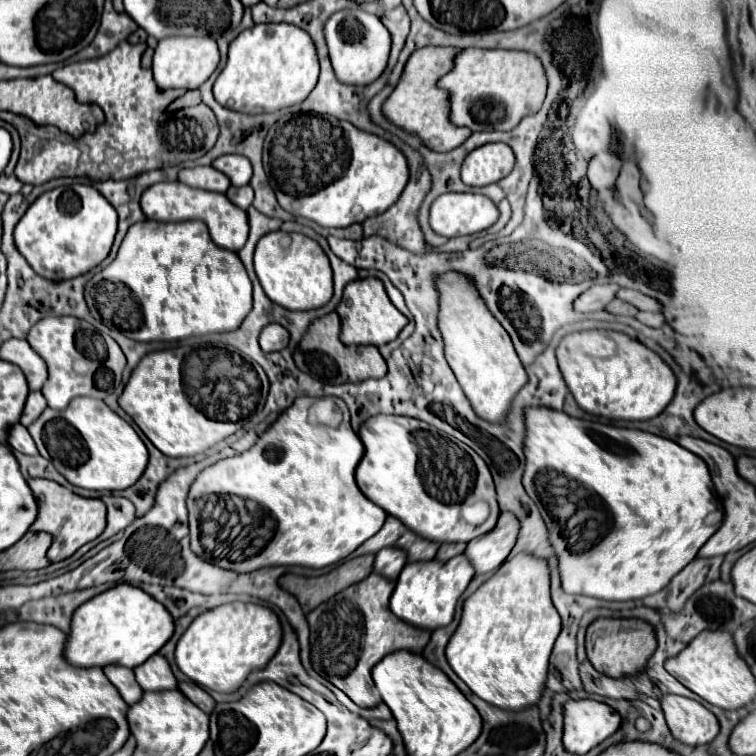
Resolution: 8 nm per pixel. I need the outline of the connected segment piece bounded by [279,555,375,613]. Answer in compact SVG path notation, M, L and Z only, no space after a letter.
M375 555L353 557L319 577L303 577L303 575L287 573L279 579L279 585L285 591L293 593L299 599L303 611L309 613L317 605L321 605L323 601L333 597L335 593L347 589L353 583L363 581L373 571L373 559L375 559Z

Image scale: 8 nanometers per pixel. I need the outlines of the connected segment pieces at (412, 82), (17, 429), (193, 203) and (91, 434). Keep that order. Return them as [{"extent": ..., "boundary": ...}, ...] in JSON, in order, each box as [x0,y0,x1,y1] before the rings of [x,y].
[{"extent":[383,47,471,151],"boundary":[[[431,47],[431,49],[419,49],[419,53],[413,53],[405,65],[403,77],[397,83],[395,91],[383,105],[383,113],[401,129],[409,133],[417,133],[423,143],[433,151],[451,151],[465,143],[471,135],[467,127],[457,127],[449,119],[449,93],[441,87],[437,87],[437,81],[447,75],[453,69],[453,61],[461,53],[461,49],[451,47]]]},{"extent":[9,423,37,455],"boundary":[[[17,423],[11,427],[11,433],[9,433],[9,445],[15,449],[15,451],[21,451],[25,455],[37,455],[37,447],[29,435],[29,431]]]},{"extent":[141,181,249,251],"boundary":[[[161,181],[151,185],[143,195],[141,195],[141,209],[147,215],[147,219],[155,221],[187,221],[187,219],[201,219],[207,223],[211,239],[229,251],[239,251],[249,233],[249,223],[247,223],[247,213],[227,201],[223,193],[213,193],[213,191],[203,191],[203,189],[193,189],[187,187],[185,183],[179,181]]]},{"extent":[37,397,147,491],"boundary":[[[75,397],[67,409],[45,409],[37,425],[43,425],[43,445],[51,455],[53,467],[75,487],[95,491],[123,491],[143,475],[147,449],[135,429],[113,413],[101,399]]]}]

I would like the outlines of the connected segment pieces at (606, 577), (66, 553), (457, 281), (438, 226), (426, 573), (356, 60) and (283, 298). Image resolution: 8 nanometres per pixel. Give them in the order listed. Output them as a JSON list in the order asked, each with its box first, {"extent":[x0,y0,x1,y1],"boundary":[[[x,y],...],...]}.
[{"extent":[523,407,723,601],"boundary":[[[547,407],[525,409],[523,417],[523,487],[547,523],[551,545],[559,557],[561,583],[567,593],[605,601],[631,601],[653,595],[667,587],[719,529],[723,507],[713,493],[709,469],[703,459],[675,441],[639,429],[569,417]]]},{"extent":[27,479,105,561],"boundary":[[[27,479],[31,493],[35,493],[35,501],[39,501],[39,517],[31,525],[31,531],[45,531],[53,537],[51,547],[47,551],[49,561],[61,561],[71,557],[81,545],[99,537],[105,529],[105,503],[101,499],[85,499],[63,485],[49,479]]]},{"extent":[437,273,527,423],"boundary":[[[443,273],[437,277],[437,291],[437,325],[445,343],[449,367],[481,419],[491,423],[505,421],[511,399],[527,383],[525,367],[519,361],[507,331],[499,325],[499,321],[495,321],[483,297],[479,297],[471,277],[463,277],[463,273]]]},{"extent":[431,193,497,237],"boundary":[[[447,193],[431,205],[431,227],[443,237],[473,235],[489,229],[497,219],[497,205],[479,193]]]},{"extent":[391,553,475,631],"boundary":[[[463,553],[451,557],[445,563],[439,563],[437,559],[407,563],[403,567],[403,571],[397,579],[397,587],[391,595],[391,611],[399,619],[403,619],[415,627],[421,627],[421,629],[435,631],[439,627],[445,627],[453,621],[457,601],[463,595],[463,591],[467,589],[473,575],[475,575],[475,569]]]},{"extent":[325,9,391,85],"boundary":[[[343,9],[325,23],[325,39],[335,77],[347,85],[369,85],[381,77],[387,67],[391,35],[379,17],[361,9]]]},{"extent":[255,231,333,309],"boundary":[[[271,231],[255,247],[255,271],[271,301],[285,309],[317,309],[329,303],[333,295],[333,273],[325,251],[317,241],[301,233]]]}]

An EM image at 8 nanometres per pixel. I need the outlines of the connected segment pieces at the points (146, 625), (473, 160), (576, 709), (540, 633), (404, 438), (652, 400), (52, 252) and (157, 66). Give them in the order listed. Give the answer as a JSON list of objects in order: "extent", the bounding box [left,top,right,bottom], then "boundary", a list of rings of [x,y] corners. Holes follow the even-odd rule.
[{"extent":[65,583,175,669],"boundary":[[[119,583],[75,611],[65,655],[75,667],[123,665],[133,669],[155,655],[171,639],[173,631],[175,623],[165,605],[139,587]]]},{"extent":[461,143,515,187],"boundary":[[[487,143],[469,153],[461,167],[465,185],[483,187],[507,177],[515,165],[515,155],[507,143]]]},{"extent":[563,699,621,753],"boundary":[[[569,699],[563,705],[563,745],[569,753],[587,753],[619,729],[621,717],[607,703],[595,699]]]},{"extent":[447,553,561,711],"boundary":[[[517,553],[463,603],[461,623],[447,645],[447,661],[487,703],[519,711],[539,701],[549,655],[561,633],[561,617],[551,601],[549,587],[547,561],[531,557],[531,553]]]},{"extent":[355,415,499,543],"boundary":[[[401,415],[371,417],[369,421],[365,421],[359,427],[359,437],[365,445],[365,455],[355,471],[357,487],[361,489],[361,493],[367,499],[371,499],[375,505],[379,505],[385,513],[399,517],[399,521],[403,521],[403,525],[407,525],[411,531],[419,533],[421,537],[429,537],[431,541],[437,541],[437,543],[455,543],[455,541],[469,543],[471,539],[485,535],[487,531],[491,531],[495,527],[497,517],[499,517],[495,485],[493,485],[491,473],[489,473],[485,461],[475,451],[471,451],[469,445],[461,443],[459,439],[455,439],[443,431],[437,431],[435,427],[431,427],[419,419],[401,417]],[[467,497],[483,499],[491,507],[489,519],[479,527],[467,525],[459,515],[459,507]]]},{"extent":[555,331,677,421],"boundary":[[[575,331],[559,341],[555,353],[569,391],[579,407],[591,415],[647,421],[657,417],[675,395],[677,379],[671,367],[655,351],[621,331]]]},{"extent":[15,183,117,279],"boundary":[[[73,183],[67,187],[55,187],[51,191],[45,191],[35,199],[35,205],[27,209],[27,213],[15,227],[15,245],[19,253],[27,259],[27,263],[33,267],[33,271],[39,273],[41,277],[73,279],[77,275],[91,271],[109,255],[115,233],[117,233],[117,211],[113,209],[113,205],[107,203],[107,199],[91,185]]]},{"extent":[153,29,219,89],"boundary":[[[197,29],[192,36],[170,36],[159,41],[153,55],[153,77],[159,89],[197,89],[219,65],[219,49],[210,33]]]}]

